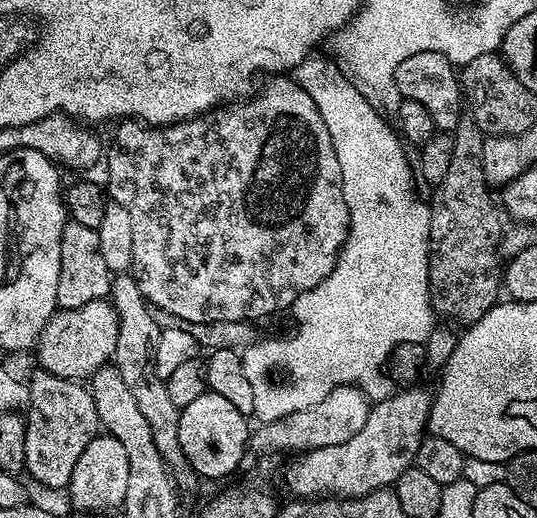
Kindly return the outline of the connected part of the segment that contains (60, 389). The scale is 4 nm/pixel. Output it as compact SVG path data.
M36 372L32 382L27 383L28 400L26 403L26 460L24 468L27 477L34 481L49 486L52 490L63 491L67 487L70 476L74 472L74 464L78 464L78 456L82 456L86 444L94 440L96 435L101 433L100 417L96 401L91 389L83 381L70 378L59 378L53 374Z

